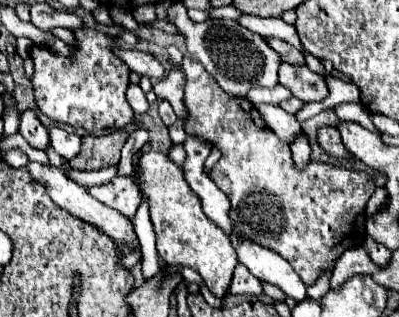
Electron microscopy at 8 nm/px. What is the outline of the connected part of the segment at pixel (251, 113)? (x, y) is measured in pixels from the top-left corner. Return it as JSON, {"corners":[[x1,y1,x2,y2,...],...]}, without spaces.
{"corners":[[186,57,182,71,186,73,186,135,206,139,220,149,222,157,210,171,210,179,228,195,232,203,230,217,238,233,280,253,300,279,312,285,324,267,334,267,338,255,362,245,366,231,358,231,360,221,364,223,364,207,376,189,374,177,366,171,320,161,310,161,304,169,294,167,288,143,282,143,266,127,248,99,224,93,194,59]]}

